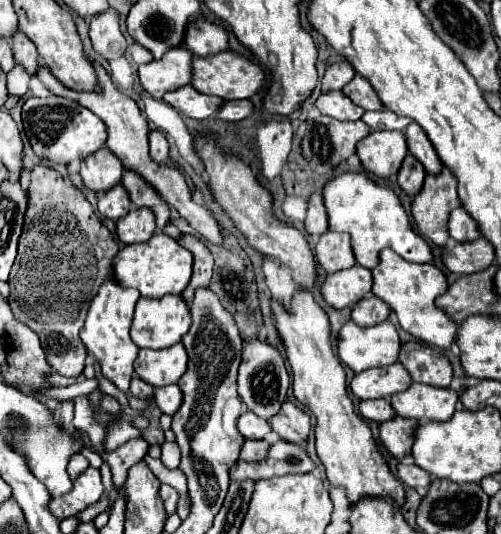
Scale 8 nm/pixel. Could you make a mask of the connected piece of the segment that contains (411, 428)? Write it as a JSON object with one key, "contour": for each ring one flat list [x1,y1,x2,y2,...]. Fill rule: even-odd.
{"contour":[[401,416,385,420,379,428,381,430,381,442,397,460,403,460,411,450,415,428,417,428,415,420,407,420]]}

